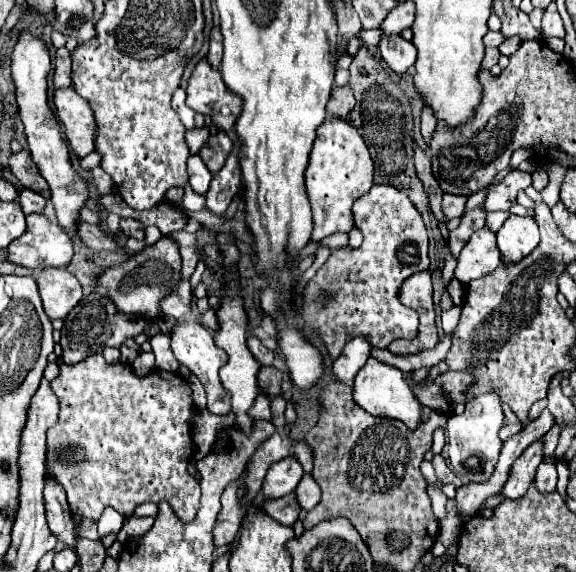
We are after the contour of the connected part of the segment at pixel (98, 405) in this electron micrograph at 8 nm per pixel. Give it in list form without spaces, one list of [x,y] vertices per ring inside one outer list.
[[[97,354],[73,366],[61,364],[61,374],[51,382],[51,386],[59,398],[61,414],[57,426],[47,432],[45,466],[49,476],[65,488],[73,514],[97,522],[101,512],[111,506],[121,516],[129,518],[139,504],[159,504],[165,500],[183,522],[193,522],[199,510],[201,488],[187,472],[187,464],[193,456],[191,416],[195,412],[193,392],[187,380],[165,370],[137,376],[129,364],[107,364],[105,358]]]

